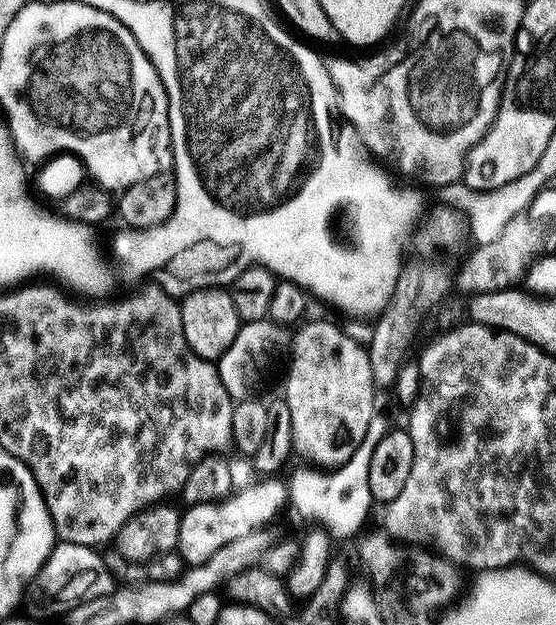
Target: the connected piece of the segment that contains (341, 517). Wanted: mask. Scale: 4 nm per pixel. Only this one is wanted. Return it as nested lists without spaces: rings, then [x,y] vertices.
[[[378,432],[367,433],[357,451],[353,451],[344,465],[334,466],[330,471],[303,473],[292,481],[288,480],[286,487],[290,508],[293,507],[301,516],[308,517],[311,523],[325,530],[332,539],[347,537],[355,529],[361,528],[367,521],[367,512],[373,508],[369,491],[369,459],[373,459],[373,451],[379,439]]]

